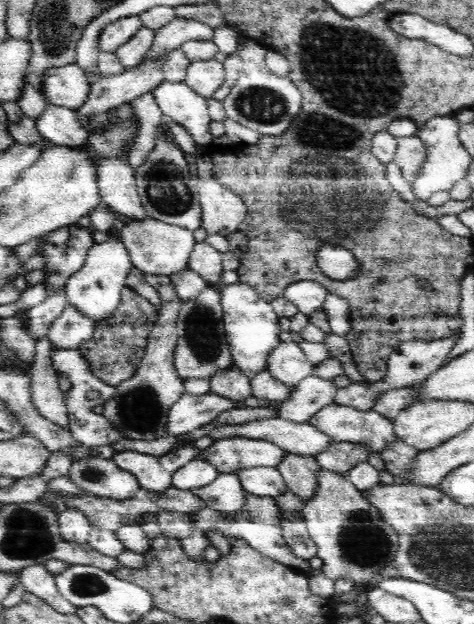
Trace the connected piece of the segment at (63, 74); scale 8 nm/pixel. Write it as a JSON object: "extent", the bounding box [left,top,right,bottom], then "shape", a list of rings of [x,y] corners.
{"extent":[43,64,90,110],"shape":[[[76,64],[60,67],[47,75],[43,96],[46,102],[76,110],[88,99],[90,83],[86,73]]]}

